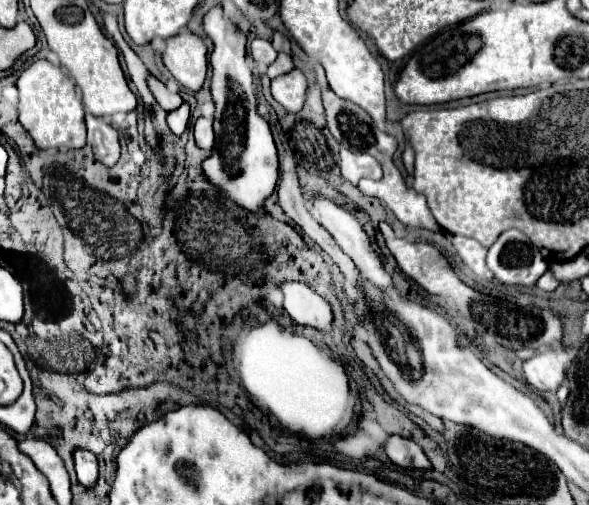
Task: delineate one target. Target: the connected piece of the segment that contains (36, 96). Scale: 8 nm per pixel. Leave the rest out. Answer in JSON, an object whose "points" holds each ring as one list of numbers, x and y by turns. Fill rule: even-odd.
{"points":[[38,60,30,64,18,78,20,90,20,124,28,130,38,148,84,148,86,146,86,124,84,106,76,98,74,84,70,78,48,60]]}

